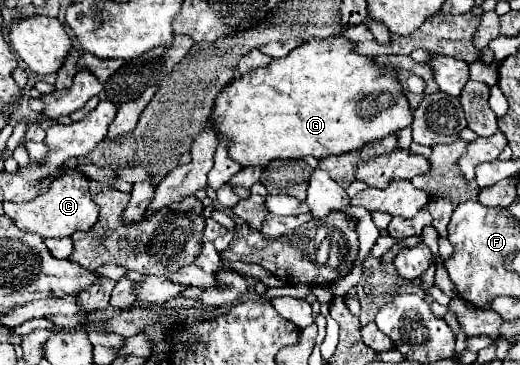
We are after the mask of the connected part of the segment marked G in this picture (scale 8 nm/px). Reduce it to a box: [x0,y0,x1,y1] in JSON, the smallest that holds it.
[209,38,413,168]

